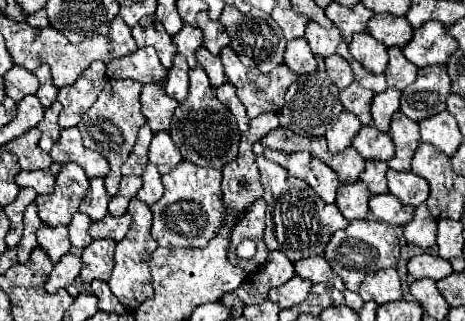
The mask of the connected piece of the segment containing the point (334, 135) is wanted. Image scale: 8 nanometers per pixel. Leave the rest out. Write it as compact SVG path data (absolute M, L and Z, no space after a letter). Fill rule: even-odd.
M342 111L338 115L338 119L326 131L328 149L332 153L338 153L338 151L350 147L354 135L360 131L360 127L362 127L362 123L360 123L360 119L356 119L356 115L352 115L350 111Z

